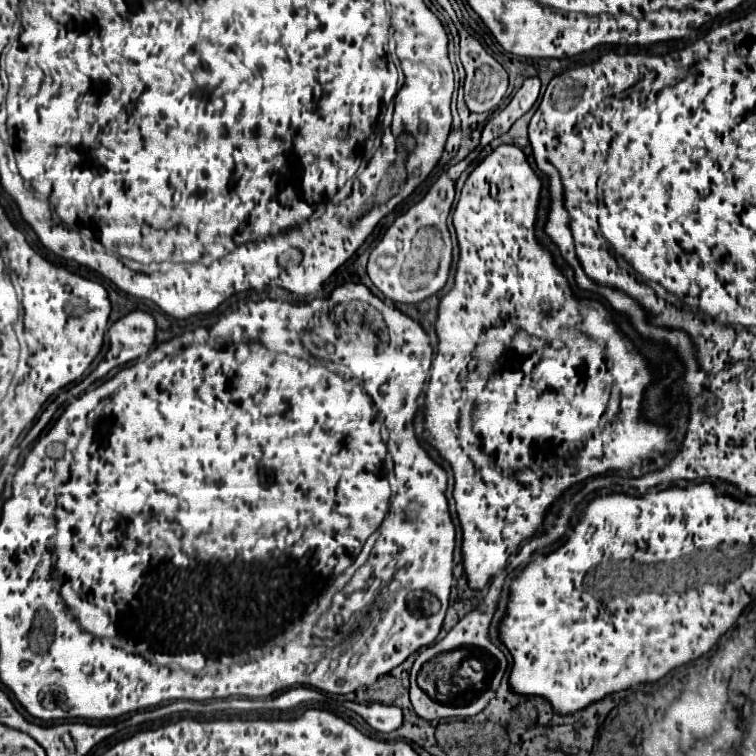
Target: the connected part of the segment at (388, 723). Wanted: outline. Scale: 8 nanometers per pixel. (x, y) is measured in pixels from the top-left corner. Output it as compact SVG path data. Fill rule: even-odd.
M354 703L354 711L376 731L380 733L392 733L396 729L402 727L404 719L402 719L402 709L394 707L394 705L360 705Z

